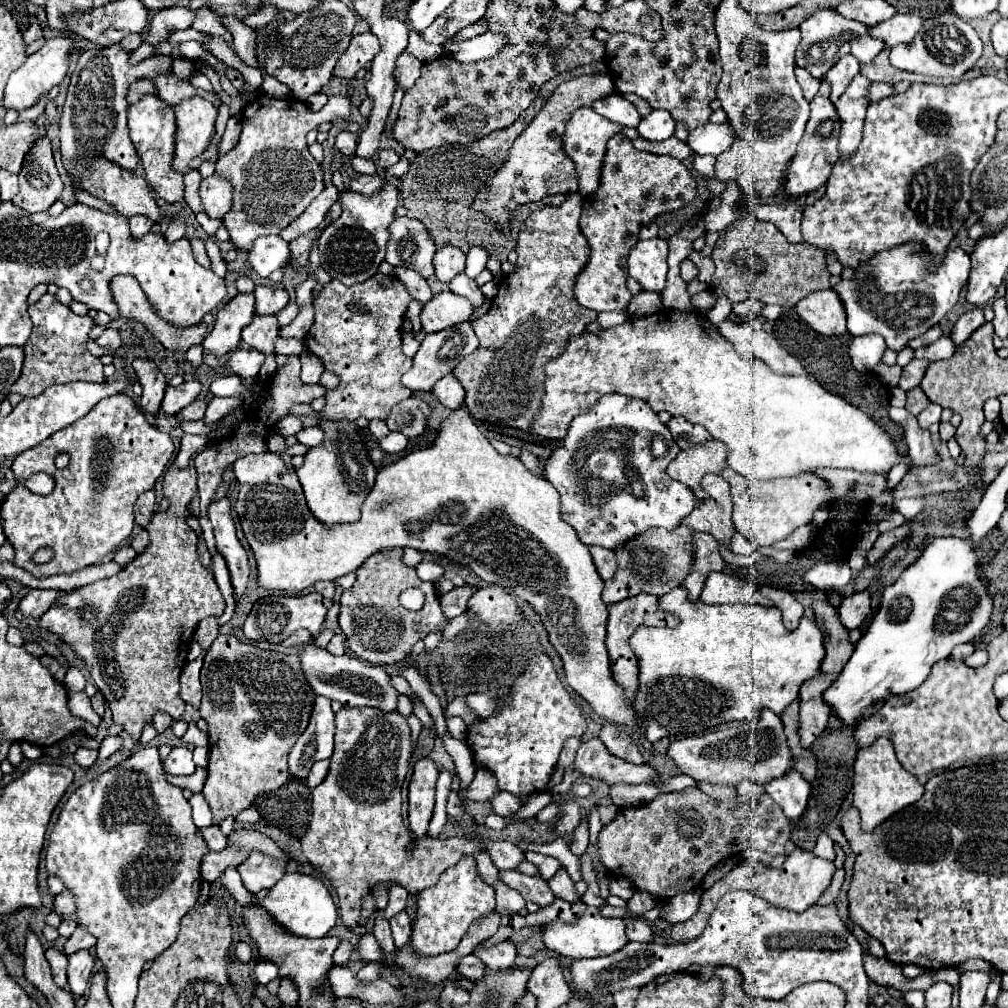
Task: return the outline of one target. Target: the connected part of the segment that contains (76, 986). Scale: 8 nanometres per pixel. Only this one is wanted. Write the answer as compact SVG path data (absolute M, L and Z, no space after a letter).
M77 951L77 953L69 955L67 977L69 977L71 993L83 995L83 991L87 989L87 981L91 977L91 971L93 971L93 957L89 955L89 951Z

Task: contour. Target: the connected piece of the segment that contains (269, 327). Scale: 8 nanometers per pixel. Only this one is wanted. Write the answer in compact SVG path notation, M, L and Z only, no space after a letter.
M255 315L253 321L243 329L243 341L265 353L265 363L259 371L259 381L269 381L277 363L275 363L275 339L279 337L277 315Z

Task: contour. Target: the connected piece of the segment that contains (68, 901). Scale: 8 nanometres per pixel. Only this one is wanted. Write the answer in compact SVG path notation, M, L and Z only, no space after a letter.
M61 891L55 899L53 899L53 913L57 913L61 919L69 919L75 913L75 901L71 897L69 891Z

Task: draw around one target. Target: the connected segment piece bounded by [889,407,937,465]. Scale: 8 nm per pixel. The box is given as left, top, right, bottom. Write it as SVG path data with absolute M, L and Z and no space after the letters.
M891 407L889 409L890 418L903 427L905 439L907 439L907 449L911 451L911 459L921 465L933 465L935 463L935 447L931 443L929 431L921 429L917 423L917 417L911 415L905 409Z

